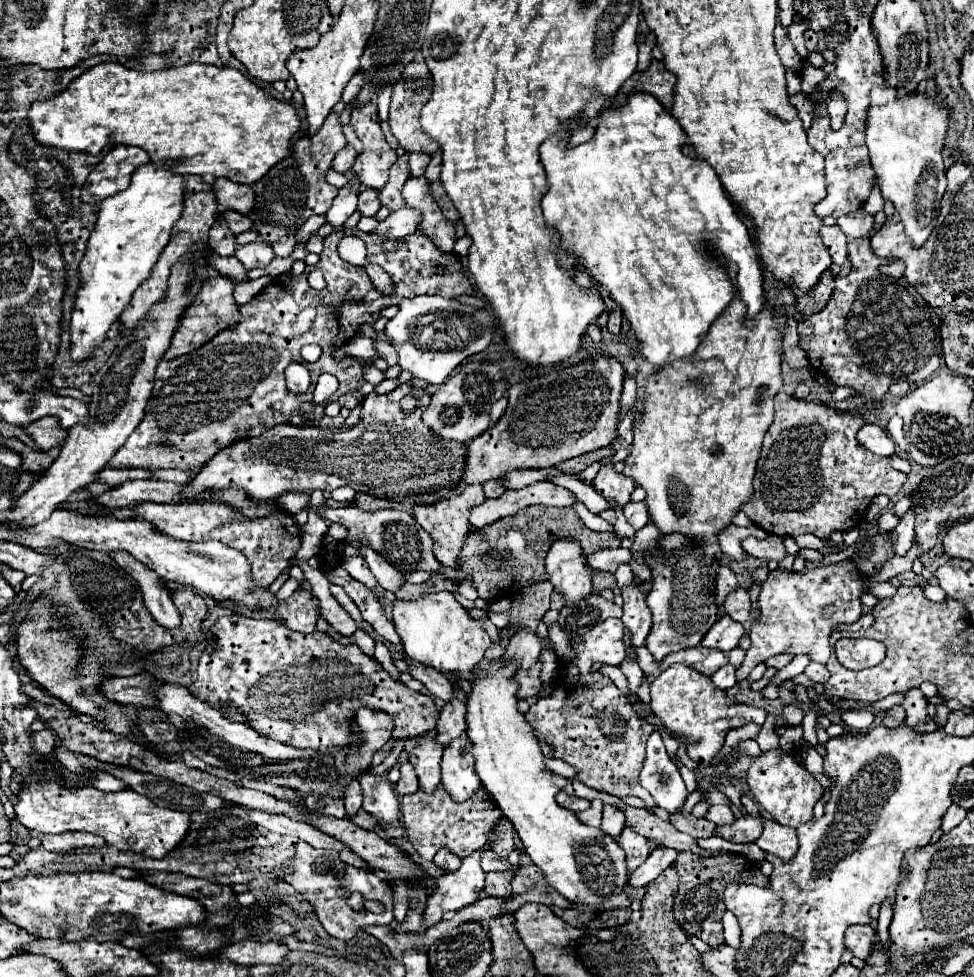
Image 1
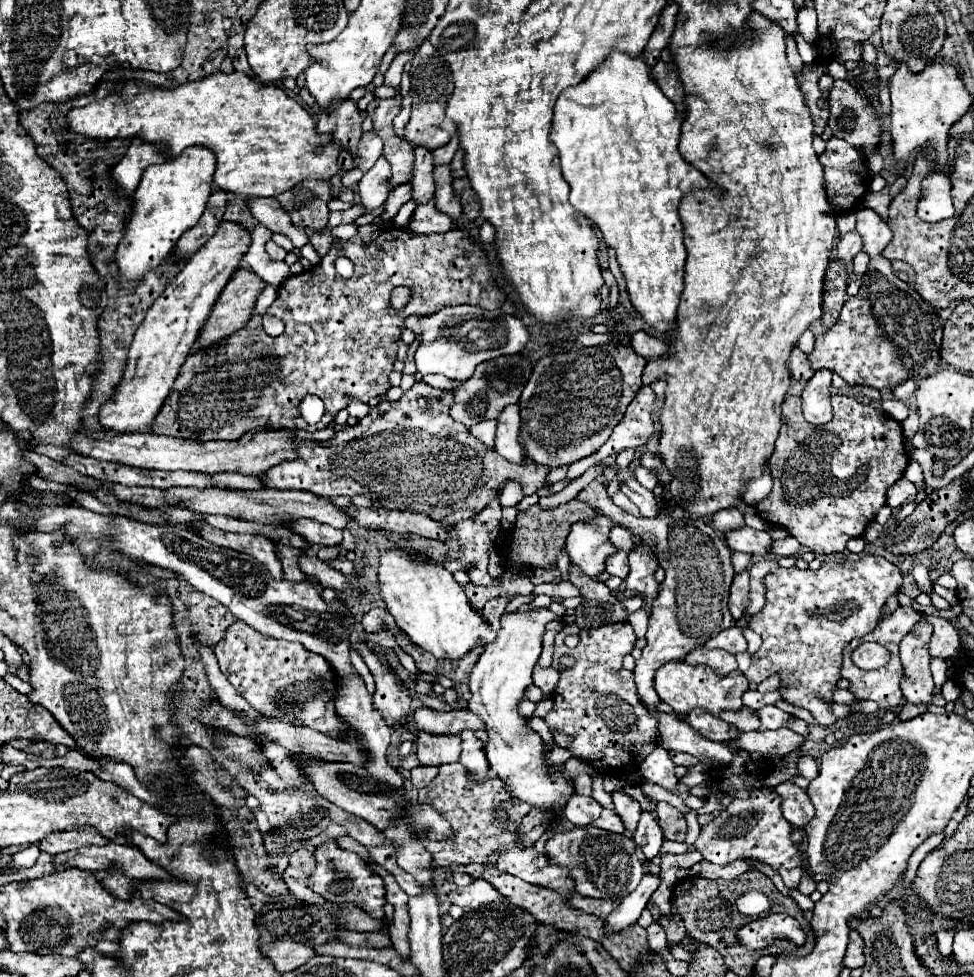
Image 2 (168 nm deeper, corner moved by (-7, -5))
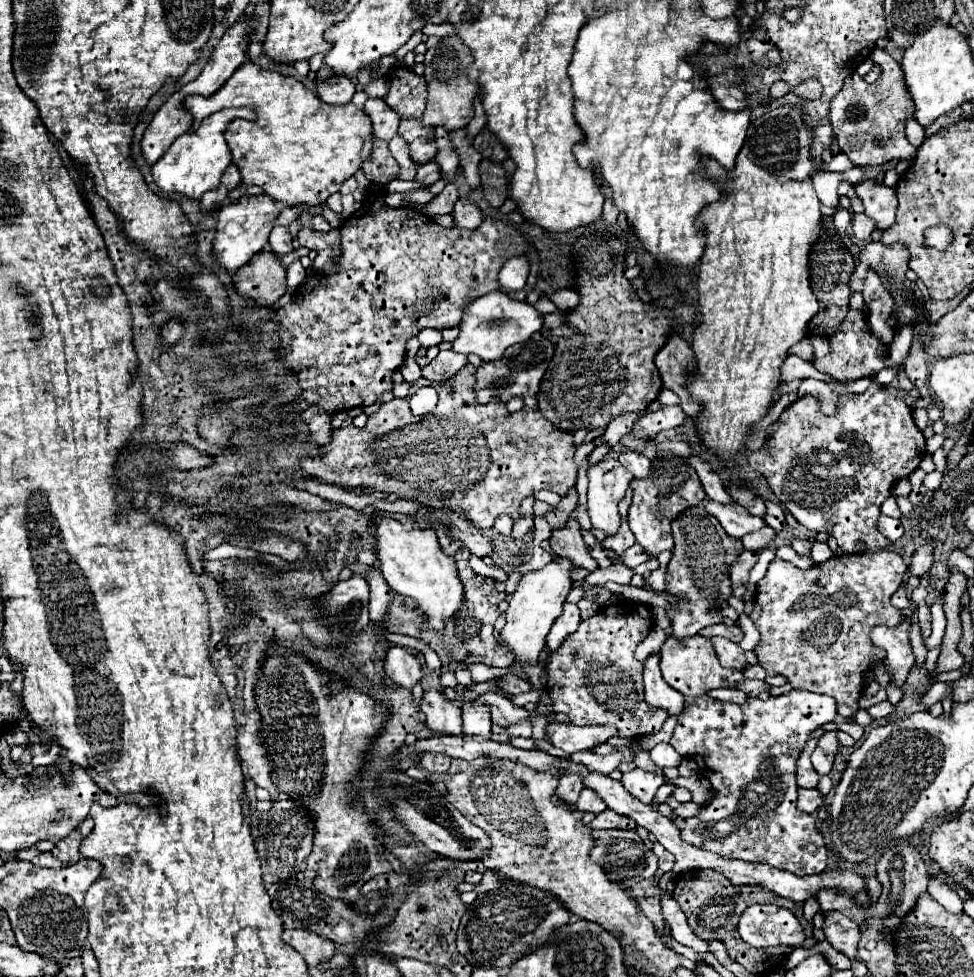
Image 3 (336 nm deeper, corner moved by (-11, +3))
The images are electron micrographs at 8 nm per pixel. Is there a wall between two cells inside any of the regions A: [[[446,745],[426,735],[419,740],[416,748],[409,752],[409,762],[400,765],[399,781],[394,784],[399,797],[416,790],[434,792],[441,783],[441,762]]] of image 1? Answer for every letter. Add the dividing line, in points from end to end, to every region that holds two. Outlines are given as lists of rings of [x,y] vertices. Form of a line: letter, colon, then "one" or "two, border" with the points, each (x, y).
A: two, border (409, 762), (417, 776), (420, 789)

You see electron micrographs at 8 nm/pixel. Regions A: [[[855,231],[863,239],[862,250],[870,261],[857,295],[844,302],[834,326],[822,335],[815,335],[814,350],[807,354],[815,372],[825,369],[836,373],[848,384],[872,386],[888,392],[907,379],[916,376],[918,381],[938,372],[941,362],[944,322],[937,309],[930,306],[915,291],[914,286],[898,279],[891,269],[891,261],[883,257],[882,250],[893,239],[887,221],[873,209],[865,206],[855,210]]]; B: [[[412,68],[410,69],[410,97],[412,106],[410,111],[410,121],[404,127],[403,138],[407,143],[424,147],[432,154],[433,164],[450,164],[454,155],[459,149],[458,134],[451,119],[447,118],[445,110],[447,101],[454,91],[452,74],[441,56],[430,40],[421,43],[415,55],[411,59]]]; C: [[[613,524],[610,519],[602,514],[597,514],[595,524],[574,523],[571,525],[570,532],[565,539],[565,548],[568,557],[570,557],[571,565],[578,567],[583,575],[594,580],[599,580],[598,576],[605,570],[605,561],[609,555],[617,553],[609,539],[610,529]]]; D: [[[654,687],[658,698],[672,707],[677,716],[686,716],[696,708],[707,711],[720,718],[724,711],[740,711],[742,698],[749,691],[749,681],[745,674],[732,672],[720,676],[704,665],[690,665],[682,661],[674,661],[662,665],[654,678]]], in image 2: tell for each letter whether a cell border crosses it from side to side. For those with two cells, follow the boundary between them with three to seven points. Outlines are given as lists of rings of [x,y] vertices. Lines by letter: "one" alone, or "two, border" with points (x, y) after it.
A: one
B: two, border (456, 133), (444, 146), (430, 151)
C: one
D: one

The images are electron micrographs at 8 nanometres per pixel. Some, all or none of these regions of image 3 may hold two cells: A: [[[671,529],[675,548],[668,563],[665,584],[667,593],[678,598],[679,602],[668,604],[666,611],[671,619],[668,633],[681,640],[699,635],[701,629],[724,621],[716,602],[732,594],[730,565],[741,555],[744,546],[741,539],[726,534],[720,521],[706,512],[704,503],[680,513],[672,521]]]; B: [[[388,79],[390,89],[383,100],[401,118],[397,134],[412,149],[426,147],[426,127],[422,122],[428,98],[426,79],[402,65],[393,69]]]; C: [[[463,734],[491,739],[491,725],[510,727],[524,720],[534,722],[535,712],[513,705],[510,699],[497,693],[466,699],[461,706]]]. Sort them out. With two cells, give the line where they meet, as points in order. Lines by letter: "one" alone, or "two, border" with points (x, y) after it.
A: one
B: one
C: two, border (473, 699), (478, 702), (484, 702), (489, 707), (492, 724)

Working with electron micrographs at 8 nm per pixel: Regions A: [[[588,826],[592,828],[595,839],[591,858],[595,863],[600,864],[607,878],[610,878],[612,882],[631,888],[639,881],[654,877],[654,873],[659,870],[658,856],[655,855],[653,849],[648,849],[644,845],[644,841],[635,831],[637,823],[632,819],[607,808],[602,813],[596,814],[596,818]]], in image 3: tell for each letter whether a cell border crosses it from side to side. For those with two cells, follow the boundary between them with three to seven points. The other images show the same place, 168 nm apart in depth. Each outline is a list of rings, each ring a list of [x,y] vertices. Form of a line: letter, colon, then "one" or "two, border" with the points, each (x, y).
A: two, border (593, 830), (606, 828), (634, 830)

